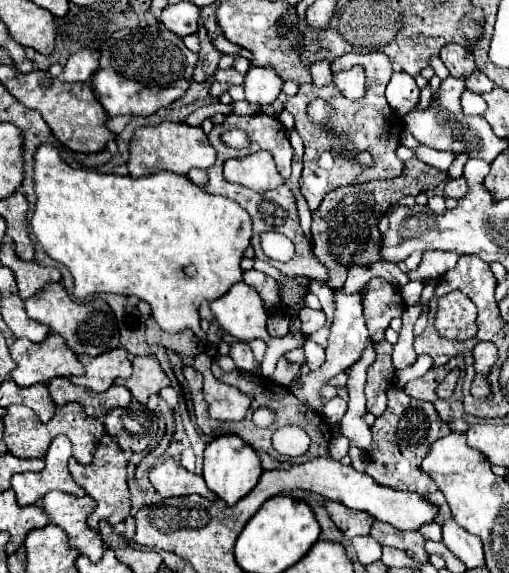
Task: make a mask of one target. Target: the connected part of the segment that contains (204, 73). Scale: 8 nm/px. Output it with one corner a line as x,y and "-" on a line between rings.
201,24
199,30
197,30
197,38
199,38
199,44
201,44
201,50
199,50
199,62
195,66
195,74
193,74
193,80
197,82
203,82
207,78
213,76
213,72
217,70
217,64
219,64
219,50
211,44
209,36
207,36
207,30
205,26

